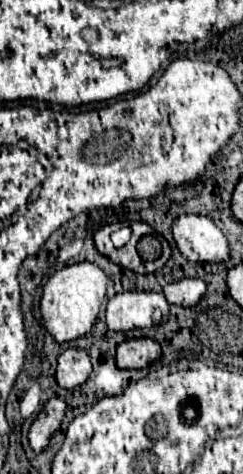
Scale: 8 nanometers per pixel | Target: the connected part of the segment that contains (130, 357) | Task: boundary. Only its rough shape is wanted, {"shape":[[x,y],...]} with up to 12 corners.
{"shape":[[153,339],[117,345],[119,369],[143,369],[161,357]]}

